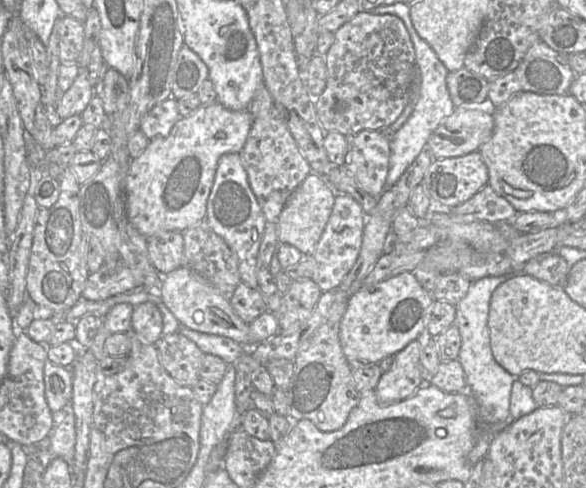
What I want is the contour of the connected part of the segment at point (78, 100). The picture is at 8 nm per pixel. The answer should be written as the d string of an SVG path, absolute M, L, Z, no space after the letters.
M87 69L81 70L72 86L66 92L60 93L56 104L57 117L64 120L81 115L94 95L94 87L89 82Z

